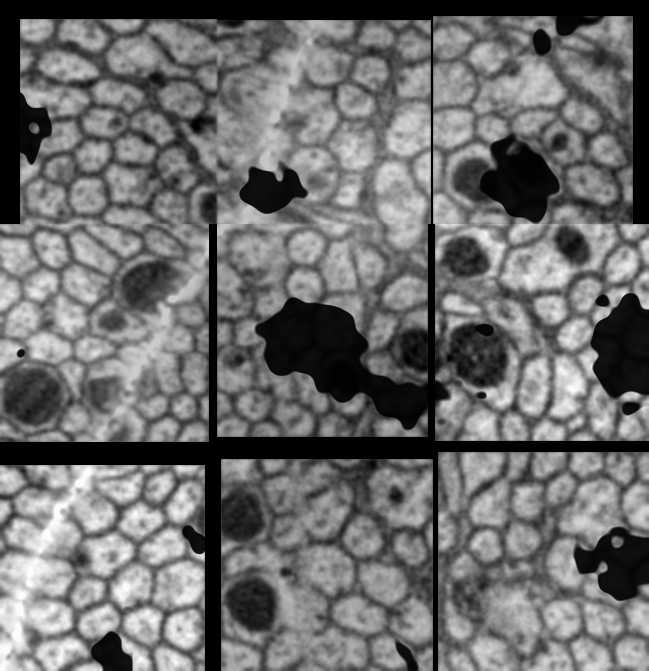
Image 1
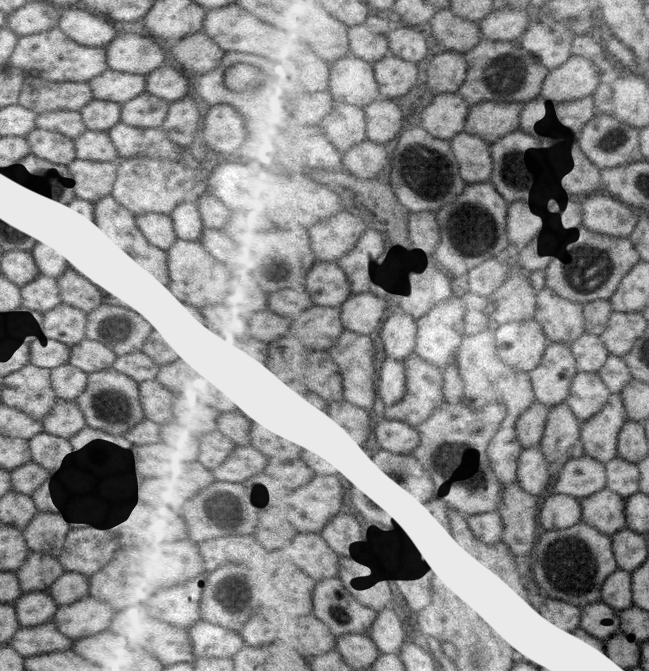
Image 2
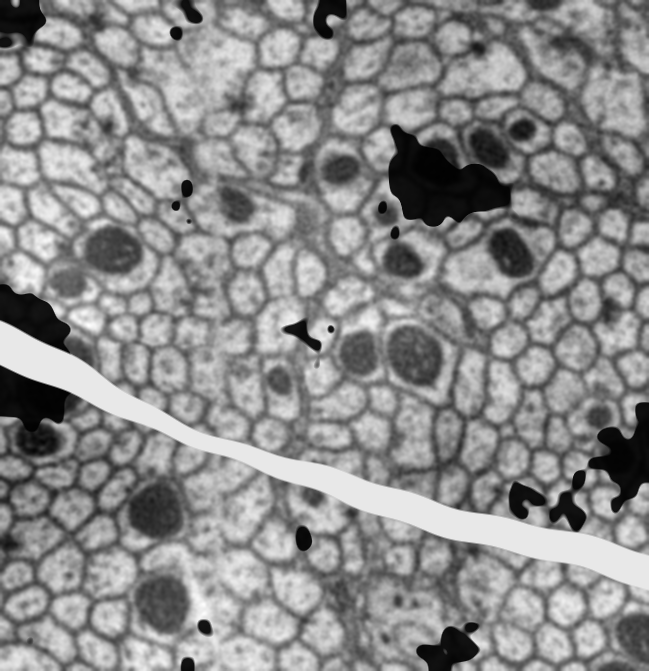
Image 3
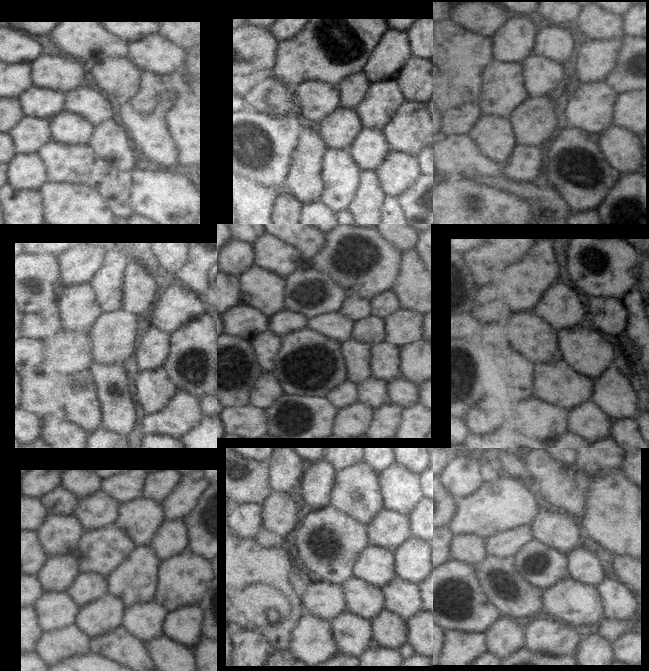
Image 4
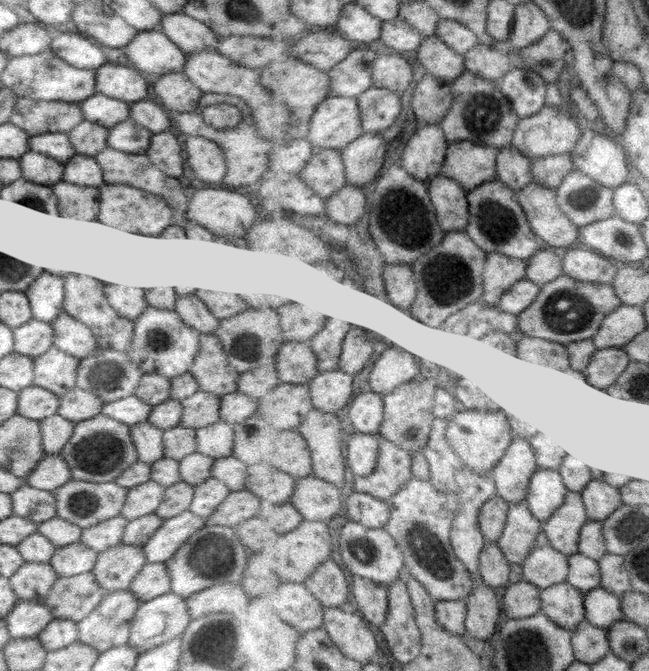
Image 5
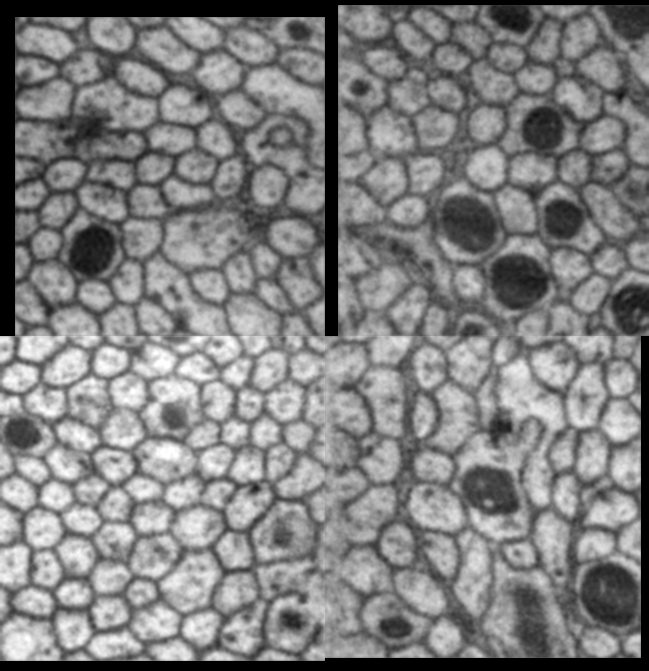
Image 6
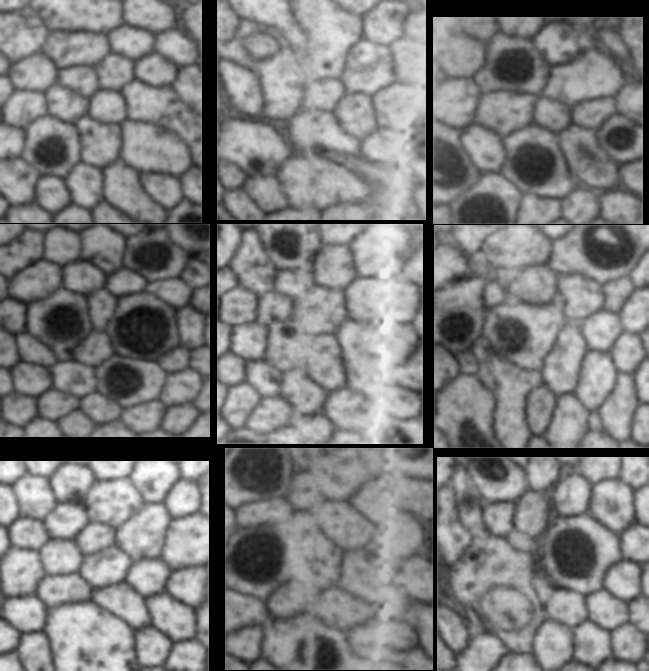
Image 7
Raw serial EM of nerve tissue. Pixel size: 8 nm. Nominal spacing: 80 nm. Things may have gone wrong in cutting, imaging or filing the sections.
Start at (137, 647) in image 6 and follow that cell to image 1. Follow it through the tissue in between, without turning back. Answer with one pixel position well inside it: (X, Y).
(55, 654)

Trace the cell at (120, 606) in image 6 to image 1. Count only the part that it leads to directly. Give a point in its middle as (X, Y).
(51, 617)

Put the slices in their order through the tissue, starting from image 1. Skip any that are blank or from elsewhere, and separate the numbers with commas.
1, 3, 4, 7, 5, 2, 6

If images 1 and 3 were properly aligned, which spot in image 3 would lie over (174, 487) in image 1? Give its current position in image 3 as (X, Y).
(108, 477)

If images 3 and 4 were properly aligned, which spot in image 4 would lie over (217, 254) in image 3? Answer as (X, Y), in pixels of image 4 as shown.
(46, 274)

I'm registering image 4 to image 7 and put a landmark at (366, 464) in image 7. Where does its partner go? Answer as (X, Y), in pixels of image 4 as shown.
(546, 269)

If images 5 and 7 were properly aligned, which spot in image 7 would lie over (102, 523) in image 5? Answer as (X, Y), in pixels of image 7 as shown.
(142, 404)

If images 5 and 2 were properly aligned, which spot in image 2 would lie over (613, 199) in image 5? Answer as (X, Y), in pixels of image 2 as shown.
(640, 142)

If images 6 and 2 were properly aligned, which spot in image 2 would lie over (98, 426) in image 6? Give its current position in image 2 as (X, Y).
(37, 413)

